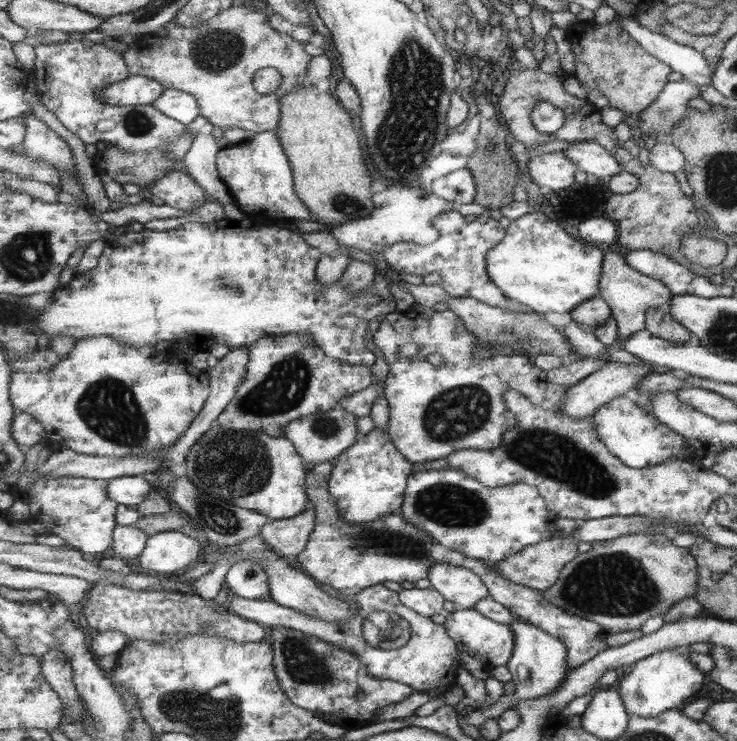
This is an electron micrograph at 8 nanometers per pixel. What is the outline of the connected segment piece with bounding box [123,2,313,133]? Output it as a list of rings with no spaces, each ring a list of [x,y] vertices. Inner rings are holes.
[[[247,3],[247,6],[231,7],[193,27],[181,27],[177,21],[173,21],[159,33],[147,33],[142,36],[123,54],[131,74],[155,79],[166,89],[177,89],[195,95],[199,101],[201,116],[207,118],[209,126],[219,126],[221,130],[227,127],[239,127],[255,133],[277,129],[281,122],[281,98],[297,90],[297,86],[303,88],[308,84],[309,62],[313,60],[313,55],[307,51],[304,42],[271,25],[270,12],[266,7],[264,13],[255,11],[256,7],[261,7],[263,10],[264,5]],[[265,67],[279,69],[285,77],[285,85],[275,90],[273,94],[257,92],[254,84],[257,71]]]

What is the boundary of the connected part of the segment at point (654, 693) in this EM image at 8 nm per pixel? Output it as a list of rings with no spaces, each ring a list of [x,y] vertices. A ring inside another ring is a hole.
[[[685,648],[665,650],[635,664],[634,669],[620,682],[621,697],[630,716],[657,717],[663,712],[682,709],[691,696],[705,686],[707,673],[702,672],[691,659],[691,651]]]

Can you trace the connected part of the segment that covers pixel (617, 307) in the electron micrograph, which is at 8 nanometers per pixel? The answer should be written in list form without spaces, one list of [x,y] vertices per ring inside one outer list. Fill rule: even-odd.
[[[606,252],[604,257],[604,274],[599,280],[599,294],[604,298],[617,320],[619,339],[613,344],[613,348],[623,350],[623,343],[633,334],[646,330],[646,314],[651,307],[668,308],[671,298],[676,296],[661,280],[653,278],[647,274],[642,274],[639,270],[628,264],[626,256],[619,252]]]

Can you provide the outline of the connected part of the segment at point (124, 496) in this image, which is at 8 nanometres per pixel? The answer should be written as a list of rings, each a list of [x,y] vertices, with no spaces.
[[[123,476],[109,482],[108,495],[120,505],[138,507],[148,499],[155,485],[143,476]]]

